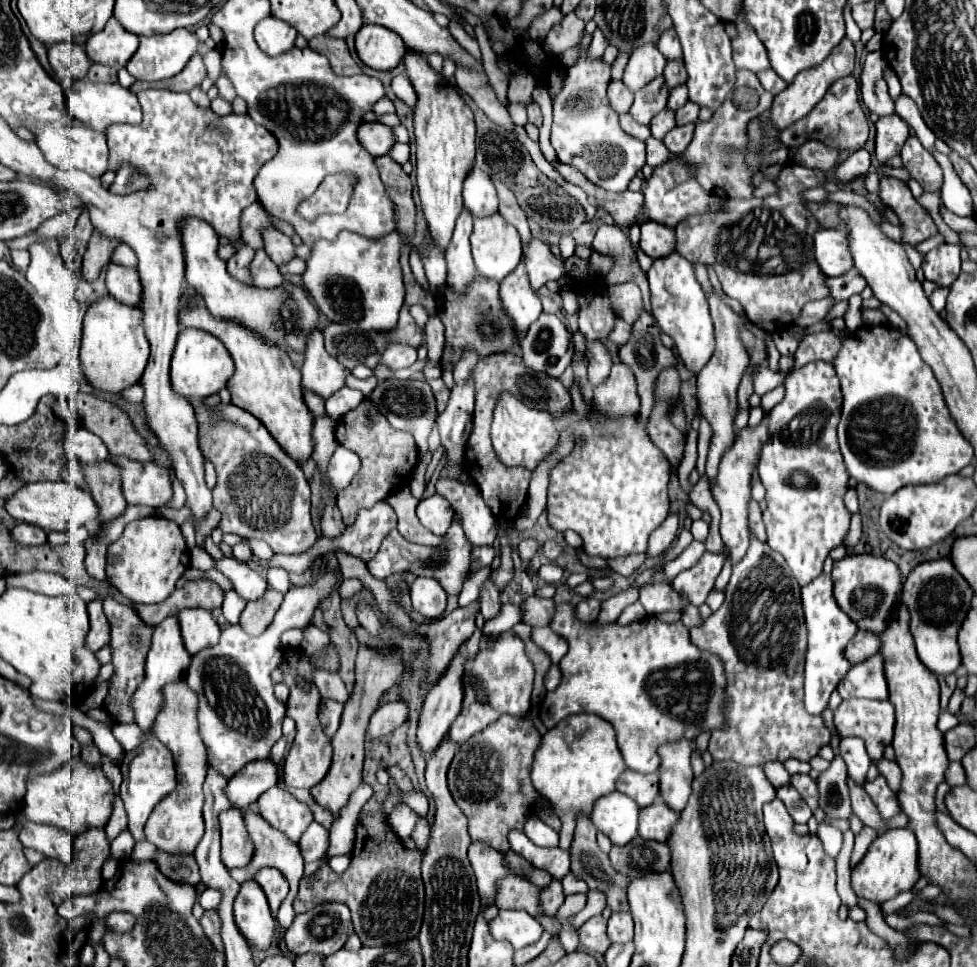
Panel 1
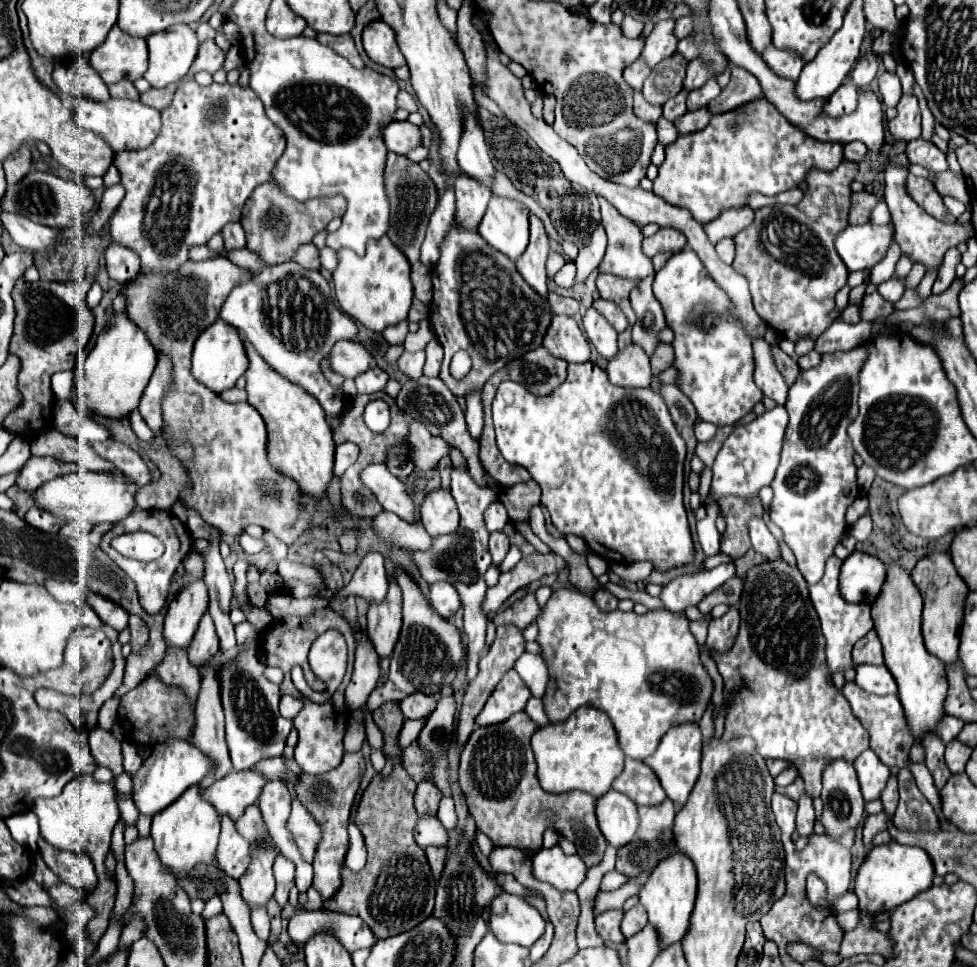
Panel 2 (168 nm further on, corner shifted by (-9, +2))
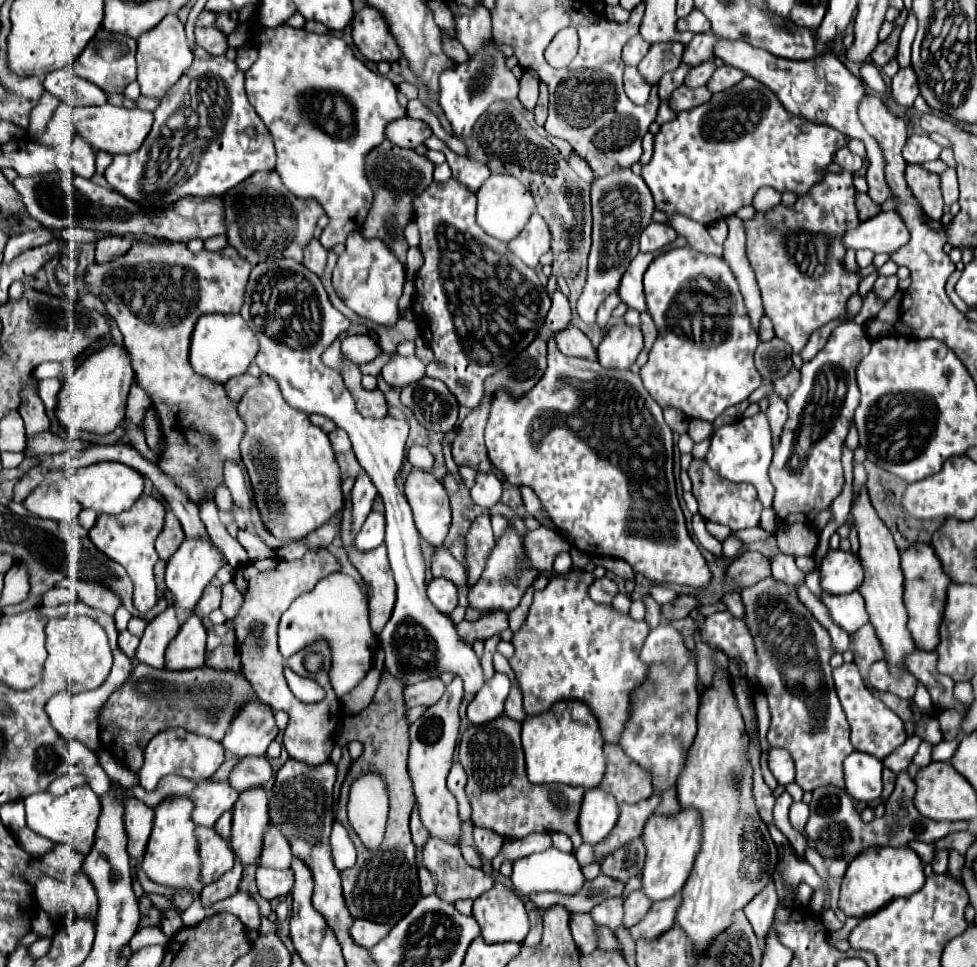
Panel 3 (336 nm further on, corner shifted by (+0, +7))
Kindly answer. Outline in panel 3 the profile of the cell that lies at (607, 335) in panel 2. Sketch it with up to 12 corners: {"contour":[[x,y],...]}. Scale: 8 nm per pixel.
{"contour":[[641,175],[591,183],[593,245],[577,313],[619,289],[655,201]]}

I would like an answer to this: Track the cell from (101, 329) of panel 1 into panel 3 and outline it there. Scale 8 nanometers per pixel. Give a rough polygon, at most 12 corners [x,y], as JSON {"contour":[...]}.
{"contour":[[123,345],[65,379],[55,415],[71,437],[125,419],[133,367]]}

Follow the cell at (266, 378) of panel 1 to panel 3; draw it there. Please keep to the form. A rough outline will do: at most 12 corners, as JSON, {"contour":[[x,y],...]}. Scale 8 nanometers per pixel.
{"contour":[[263,375],[237,405],[265,529],[295,541],[343,509],[325,431]]}

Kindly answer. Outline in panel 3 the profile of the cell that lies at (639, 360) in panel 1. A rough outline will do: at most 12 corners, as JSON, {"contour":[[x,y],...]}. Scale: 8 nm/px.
{"contour":[[639,253],[625,271],[619,297],[645,311],[643,273],[653,253]]}

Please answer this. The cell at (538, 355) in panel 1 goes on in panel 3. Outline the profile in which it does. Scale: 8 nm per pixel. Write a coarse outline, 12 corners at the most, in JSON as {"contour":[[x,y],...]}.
{"contour":[[573,325],[557,331],[555,339],[569,357],[589,361],[597,351],[589,337]]}

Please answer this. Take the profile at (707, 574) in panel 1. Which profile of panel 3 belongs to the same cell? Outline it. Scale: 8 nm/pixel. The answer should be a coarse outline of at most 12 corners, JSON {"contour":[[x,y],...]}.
{"contour":[[705,459],[689,477],[699,513],[733,531],[759,525],[749,483],[717,475]]}

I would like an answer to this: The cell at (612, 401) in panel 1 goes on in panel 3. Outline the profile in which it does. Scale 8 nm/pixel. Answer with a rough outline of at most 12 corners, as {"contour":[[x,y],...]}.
{"contour":[[613,325],[597,347],[607,369],[629,369],[643,349],[643,333]]}

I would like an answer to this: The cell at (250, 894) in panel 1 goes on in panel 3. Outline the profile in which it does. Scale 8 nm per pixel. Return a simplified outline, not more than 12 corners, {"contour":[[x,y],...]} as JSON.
{"contour":[[265,787],[241,791],[233,805],[231,845],[255,865],[269,825]]}

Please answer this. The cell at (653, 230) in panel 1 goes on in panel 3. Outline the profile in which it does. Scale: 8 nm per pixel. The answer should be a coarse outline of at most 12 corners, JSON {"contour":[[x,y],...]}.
{"contour":[[651,223],[641,251],[657,251],[677,239],[667,223]]}

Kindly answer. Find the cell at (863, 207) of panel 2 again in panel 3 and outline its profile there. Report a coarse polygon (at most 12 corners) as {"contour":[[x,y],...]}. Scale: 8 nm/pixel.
{"contour":[[857,193],[859,219],[867,221],[881,211],[867,193]]}

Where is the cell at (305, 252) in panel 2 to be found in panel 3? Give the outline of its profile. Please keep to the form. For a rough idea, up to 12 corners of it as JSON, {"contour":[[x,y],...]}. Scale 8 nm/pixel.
{"contour":[[313,239],[305,247],[303,265],[323,275],[327,249]]}

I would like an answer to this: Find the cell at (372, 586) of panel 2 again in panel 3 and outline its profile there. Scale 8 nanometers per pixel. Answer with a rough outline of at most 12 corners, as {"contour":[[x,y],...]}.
{"contour":[[371,511],[355,543],[361,551],[379,547],[385,515]]}

